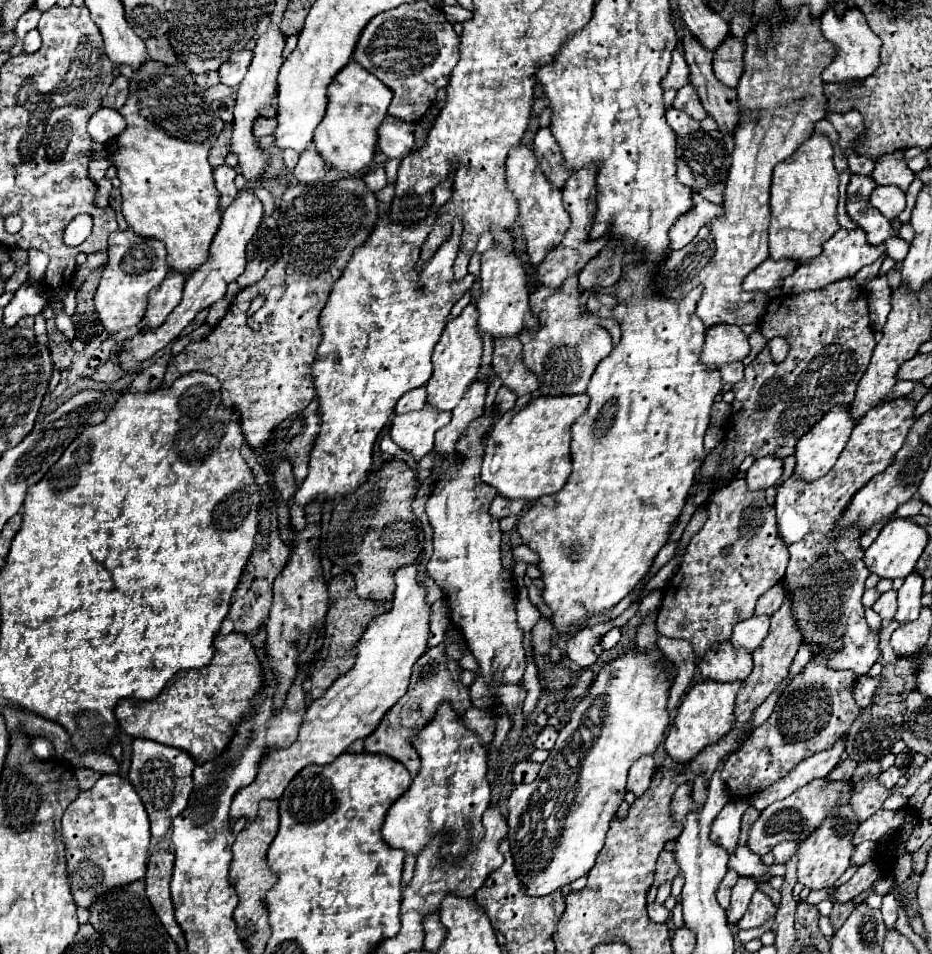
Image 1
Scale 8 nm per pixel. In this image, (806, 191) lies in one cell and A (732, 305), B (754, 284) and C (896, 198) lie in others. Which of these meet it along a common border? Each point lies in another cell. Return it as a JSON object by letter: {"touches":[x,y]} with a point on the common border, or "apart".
{"A":{"touches":[770,191]},"B":{"touches":[785,258]},"C":"apart"}

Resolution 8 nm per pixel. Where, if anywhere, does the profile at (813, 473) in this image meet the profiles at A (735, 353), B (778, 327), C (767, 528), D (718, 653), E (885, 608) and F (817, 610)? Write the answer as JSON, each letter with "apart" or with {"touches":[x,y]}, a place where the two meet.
{"A":"apart","B":{"touches":[817,422]},"C":"apart","D":"apart","E":"apart","F":{"touches":[831,467]}}

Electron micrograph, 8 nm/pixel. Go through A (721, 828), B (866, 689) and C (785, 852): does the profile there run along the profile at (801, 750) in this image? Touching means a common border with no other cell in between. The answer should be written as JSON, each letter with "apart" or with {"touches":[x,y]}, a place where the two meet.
{"A":{"touches":[740,797]},"B":{"touches":[853,695]},"C":"apart"}

